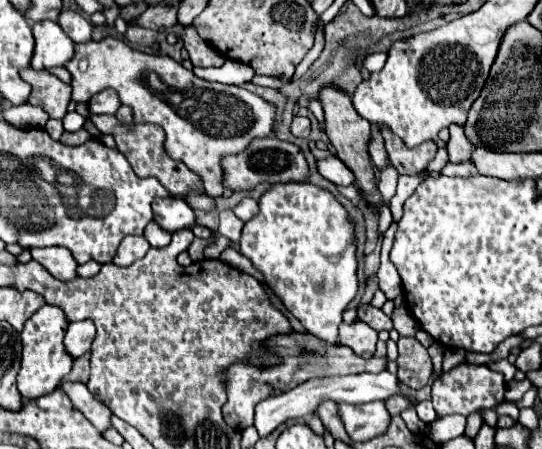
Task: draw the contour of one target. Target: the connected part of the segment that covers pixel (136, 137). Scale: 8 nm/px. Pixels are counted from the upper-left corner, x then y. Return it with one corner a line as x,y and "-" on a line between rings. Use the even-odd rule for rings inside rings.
92,115
92,123
96,125
96,129
100,133
114,135
118,151
128,159
128,163
132,165
136,175
140,175
140,177
156,177
172,197
186,199
192,191
194,193
202,193
204,191
202,179
194,171
188,171
188,167
184,163
174,161
166,153
166,149
164,149
164,137
166,135
164,135
164,131
158,125
152,125
152,123
130,123
130,125
124,125
118,119
110,119
106,115

